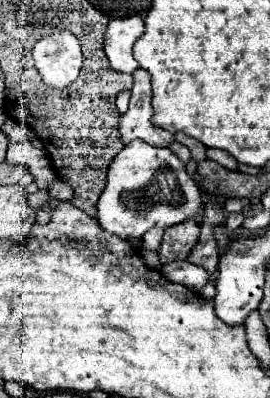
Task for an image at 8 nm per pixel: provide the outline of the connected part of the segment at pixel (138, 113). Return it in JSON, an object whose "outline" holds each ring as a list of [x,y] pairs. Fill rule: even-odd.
{"outline":[[[136,69],[132,75],[134,75],[134,87],[130,97],[130,109],[126,115],[120,117],[118,131],[122,133],[126,145],[134,139],[142,139],[154,147],[168,147],[174,141],[174,133],[168,133],[152,125],[150,73],[144,69]]]}

